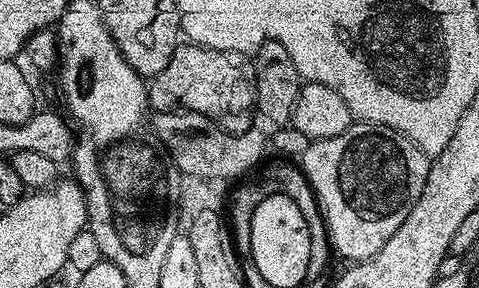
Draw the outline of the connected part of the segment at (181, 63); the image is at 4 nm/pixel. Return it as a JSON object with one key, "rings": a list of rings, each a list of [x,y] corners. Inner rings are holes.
{"rings":[[[190,41],[180,42],[165,69],[150,80],[150,108],[156,112],[180,109],[203,114],[227,133],[245,133],[254,126],[257,112],[255,79],[244,61],[238,54],[203,48]]]}

